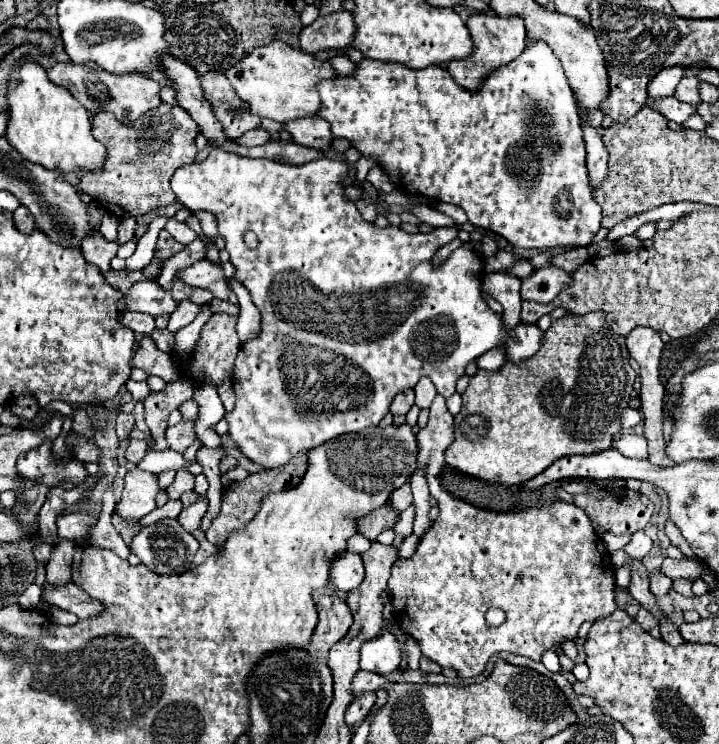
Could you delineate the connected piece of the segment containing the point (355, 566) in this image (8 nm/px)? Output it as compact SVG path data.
M349 550L333 556L333 560L329 562L329 578L341 592L355 590L365 578L361 556Z

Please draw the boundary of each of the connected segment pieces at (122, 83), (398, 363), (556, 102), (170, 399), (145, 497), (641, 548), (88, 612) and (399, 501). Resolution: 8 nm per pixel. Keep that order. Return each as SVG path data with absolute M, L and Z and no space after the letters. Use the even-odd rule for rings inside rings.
M57 62L51 70L49 70L49 80L59 84L59 86L67 86L67 90L71 90L71 94L83 104L85 110L97 114L101 110L107 110L111 114L115 114L119 120L123 120L125 124L135 122L141 112L147 112L151 108L157 108L161 104L159 100L159 82L155 82L153 78L149 78L147 74L141 72L127 72L127 74L111 74L105 72L103 68L95 66L95 64L73 64L73 62Z
M215 148L209 152L209 156L203 162L199 162L199 164L193 162L193 164L187 164L183 168L177 168L173 178L171 178L173 192L189 210L193 210L193 212L207 210L207 212L213 212L217 216L219 234L225 238L225 242L227 242L225 248L231 254L231 264L237 268L235 278L243 282L243 286L251 294L253 304L261 312L261 332L255 338L243 342L241 350L237 354L235 372L233 372L235 408L225 414L225 420L229 422L229 438L239 446L243 456L247 456L251 462L255 462L267 470L281 468L299 452L313 450L313 448L317 448L317 446L321 446L321 444L325 444L325 442L329 442L341 434L361 432L365 428L377 426L379 420L389 412L389 406L391 406L391 400L395 398L395 394L399 394L407 388L413 388L421 376L431 378L437 392L441 396L449 398L455 392L455 382L459 380L459 376L465 374L465 366L471 360L477 360L487 350L495 348L497 344L503 344L507 348L507 358L513 362L519 362L519 360L533 356L541 346L543 332L533 324L519 324L511 336L503 330L501 316L491 312L491 308L487 306L487 302L481 296L483 260L471 248L469 242L461 244L449 256L449 260L443 266L439 266L439 268L431 266L433 252L457 236L455 228L435 228L429 234L421 234L421 232L409 234L409 232L395 228L395 226L379 228L373 222L367 222L359 214L355 204L343 196L341 178L347 176L347 170L349 168L345 162L329 160L329 158L313 160L311 164L303 164L303 166L289 166L289 164L279 164L279 162L263 160L263 158L247 158L247 156L239 156L239 154L225 152L221 148ZM247 230L253 230L259 238L259 246L255 250L249 250L243 242L243 234Z
M529 40L523 54L509 64L503 64L501 68L489 72L489 76L479 84L475 92L463 88L453 80L447 68L443 66L427 66L421 70L411 70L403 68L401 64L383 64L371 58L363 58L361 62L355 64L353 74L349 76L335 76L329 80L319 80L317 82L317 92L321 96L321 106L317 116L327 120L331 124L331 132L335 138L345 138L357 152L369 160L373 160L379 168L387 170L387 176L391 178L393 184L397 184L399 192L407 192L411 196L427 196L435 198L441 202L455 204L465 210L469 222L477 228L491 230L499 236L503 236L511 246L515 248L559 248L559 246L589 246L591 238L599 232L601 228L601 206L595 202L591 196L591 184L589 184L589 174L587 174L587 160L585 160L585 142L581 134L581 120L579 120L579 110L577 110L577 100L573 90L569 88L569 82L563 74L563 66L559 64L557 56L551 52L551 48L541 42L541 40Z
M177 380L167 384L163 392L149 394L145 398L145 420L151 430L151 436L155 438L153 450L166 450L169 448L165 438L165 431L168 427L167 416L171 410L177 410L179 404L189 400L193 396L191 384L187 380Z
M133 468L125 476L123 496L115 506L115 512L127 520L141 520L145 514L155 510L155 498L159 494L157 474Z
M641 530L631 536L631 542L625 546L625 552L633 558L643 558L651 550L651 546L653 546L651 538L647 538L647 534Z
M69 582L65 586L43 584L43 600L51 606L73 612L79 618L95 616L99 614L99 608L103 608L97 600L91 600L91 596L87 596L87 592L83 592L75 582Z
M409 482L405 483L403 488L397 488L397 490L391 494L391 500L389 500L389 504L391 504L391 508L393 508L395 512L403 512L411 502L413 502L413 496L411 496Z

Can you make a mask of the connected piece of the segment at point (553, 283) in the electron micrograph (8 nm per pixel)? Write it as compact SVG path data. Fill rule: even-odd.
M555 266L535 270L531 276L521 278L521 300L547 304L569 284L569 280L569 272Z

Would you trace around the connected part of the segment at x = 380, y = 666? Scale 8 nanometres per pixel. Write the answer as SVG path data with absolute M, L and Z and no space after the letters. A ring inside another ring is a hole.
M385 626L381 634L373 640L363 642L361 646L361 670L369 670L375 674L389 674L401 666L401 644L397 636Z

